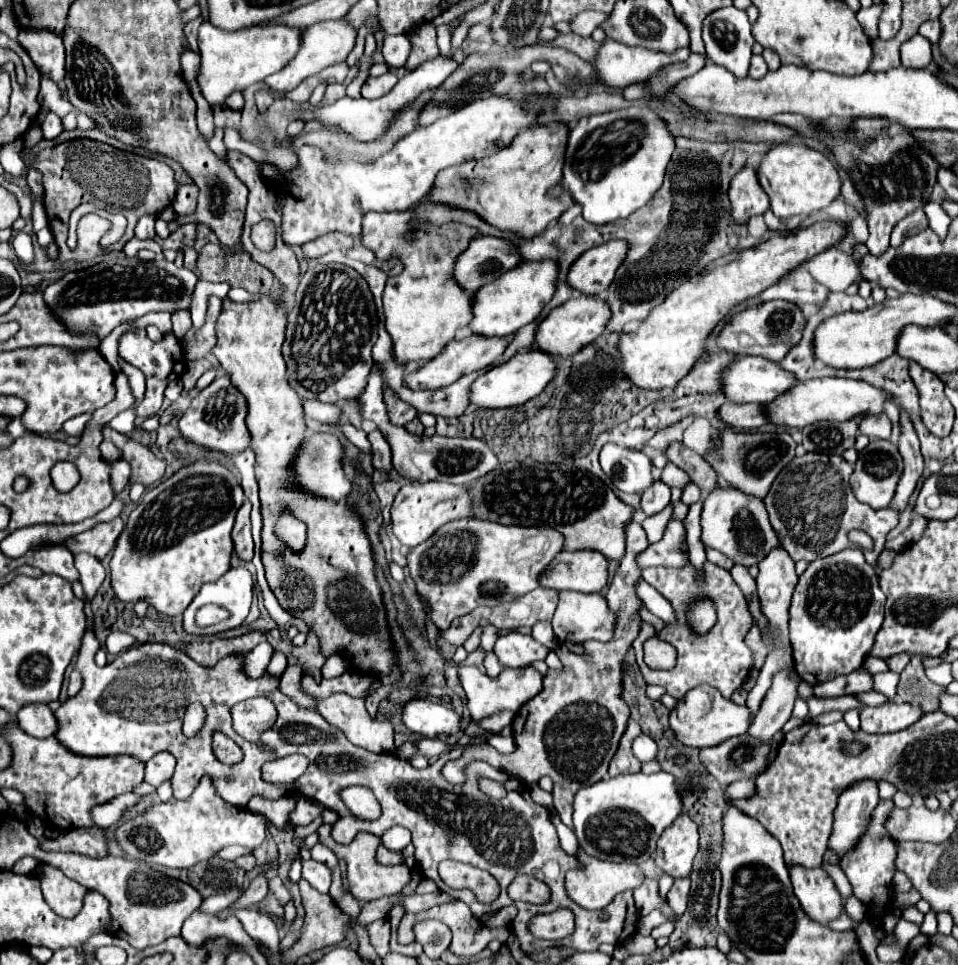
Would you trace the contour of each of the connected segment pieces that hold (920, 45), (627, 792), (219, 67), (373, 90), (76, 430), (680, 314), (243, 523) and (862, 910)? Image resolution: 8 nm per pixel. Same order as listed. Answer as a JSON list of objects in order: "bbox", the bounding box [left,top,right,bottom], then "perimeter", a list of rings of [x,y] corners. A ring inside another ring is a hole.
[{"bbox":[900,35,932,67],"perimeter":[[[914,35],[900,47],[902,65],[906,67],[928,67],[932,63],[930,43],[922,35]]]},{"bbox":[574,771,682,865],"perimeter":[[[666,771],[654,775],[632,773],[602,779],[574,795],[574,833],[580,849],[598,859],[642,865],[656,851],[656,841],[682,811],[674,777]]]},{"bbox":[196,23,300,105],"perimeter":[[[204,23],[198,33],[200,69],[196,81],[200,93],[210,105],[224,103],[234,91],[244,91],[254,83],[264,81],[268,75],[278,73],[298,51],[300,29],[274,25],[274,27],[246,27],[238,31],[222,31],[212,23]]]},{"bbox":[362,69,398,99],"perimeter":[[[392,69],[380,77],[368,77],[366,83],[362,85],[362,97],[364,99],[380,99],[386,93],[390,93],[396,83],[398,83],[398,77]]]},{"bbox":[64,415,92,437],"perimeter":[[[78,415],[78,417],[74,417],[74,419],[68,419],[66,423],[64,423],[64,431],[68,431],[68,435],[76,435],[76,437],[80,437],[82,435],[82,431],[84,431],[84,427],[86,427],[86,423],[92,419],[92,415]]]},{"bbox":[618,221,846,391],"perimeter":[[[822,221],[810,225],[808,229],[790,231],[788,235],[774,235],[752,249],[732,251],[730,255],[724,255],[722,259],[706,265],[704,271],[676,287],[658,307],[654,307],[636,331],[624,333],[620,337],[618,349],[624,363],[624,379],[648,391],[674,389],[678,379],[682,379],[682,375],[686,375],[686,371],[690,371],[694,361],[702,355],[706,335],[720,319],[724,319],[730,307],[762,293],[766,287],[790,273],[796,265],[826,251],[830,245],[842,239],[844,233],[846,225]]]},{"bbox":[232,501,254,561],"perimeter":[[[248,501],[236,513],[232,541],[234,541],[234,555],[242,561],[252,561],[254,541],[250,535],[250,503]]]},{"bbox":[846,897,868,921],"perimeter":[[[850,897],[850,899],[846,899],[846,913],[854,919],[854,921],[864,921],[864,919],[868,919],[868,907],[860,901],[860,899],[854,899],[854,897]]]}]

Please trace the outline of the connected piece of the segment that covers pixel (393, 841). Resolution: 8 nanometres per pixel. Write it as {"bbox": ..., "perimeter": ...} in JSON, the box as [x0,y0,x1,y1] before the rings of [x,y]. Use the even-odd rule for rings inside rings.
{"bbox":[382,827,410,851],"perimeter":[[[390,827],[382,835],[382,843],[392,851],[402,851],[410,843],[410,833],[404,827]]]}

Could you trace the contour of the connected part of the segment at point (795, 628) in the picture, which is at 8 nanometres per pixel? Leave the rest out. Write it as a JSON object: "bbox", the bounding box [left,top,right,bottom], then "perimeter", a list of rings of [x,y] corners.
{"bbox":[790,549,886,687],"perimeter":[[[844,549],[830,557],[812,561],[798,579],[790,607],[790,641],[794,649],[794,669],[800,679],[814,687],[818,683],[826,683],[838,675],[848,675],[858,669],[864,663],[884,621],[884,603],[886,595],[878,585],[878,575],[874,567],[866,563],[860,549]]]}

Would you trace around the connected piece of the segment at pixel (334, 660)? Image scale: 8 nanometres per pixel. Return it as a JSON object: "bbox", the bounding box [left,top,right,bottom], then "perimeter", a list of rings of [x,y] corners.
{"bbox":[321,654,350,678],"perimeter":[[[338,654],[330,656],[321,669],[322,677],[333,678],[338,677],[348,671],[350,663],[348,659]]]}

